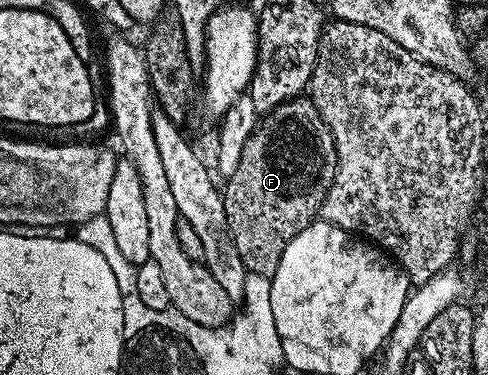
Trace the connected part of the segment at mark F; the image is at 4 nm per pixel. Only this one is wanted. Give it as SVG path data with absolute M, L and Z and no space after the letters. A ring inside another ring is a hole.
M308 97L294 98L259 120L248 143L244 143L244 151L240 151L236 171L225 178L226 189L224 185L221 190L228 231L249 274L274 277L288 243L319 218L334 175L334 137ZM286 110L295 110L302 123L318 131L318 139L328 153L318 157L318 149L306 149L298 141L298 125L290 125L294 133L284 131Z

